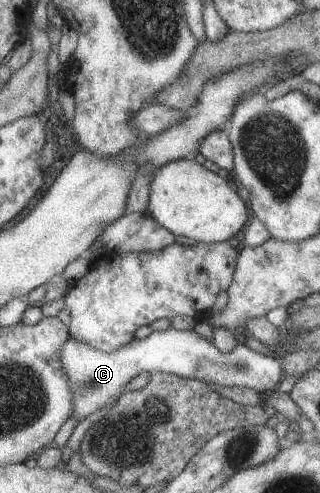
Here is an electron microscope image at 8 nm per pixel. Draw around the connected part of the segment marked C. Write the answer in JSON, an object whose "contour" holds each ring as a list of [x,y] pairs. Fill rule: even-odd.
{"contour":[[[173,327],[152,331],[145,338],[133,339],[112,352],[101,352],[68,336],[60,348],[60,364],[70,390],[70,418],[75,420],[75,424],[114,402],[124,392],[124,386],[140,372],[175,374],[180,378],[198,379],[229,388],[252,388],[259,395],[270,393],[284,378],[277,356],[261,355],[242,344],[237,344],[229,352],[220,352],[192,329],[176,330]]]}

